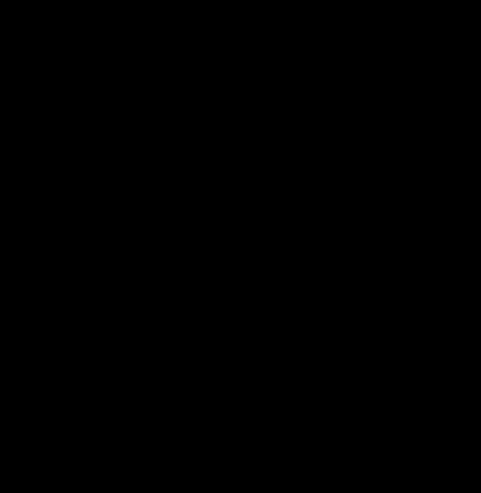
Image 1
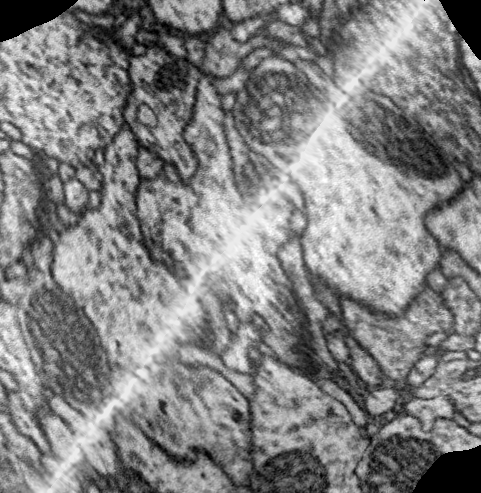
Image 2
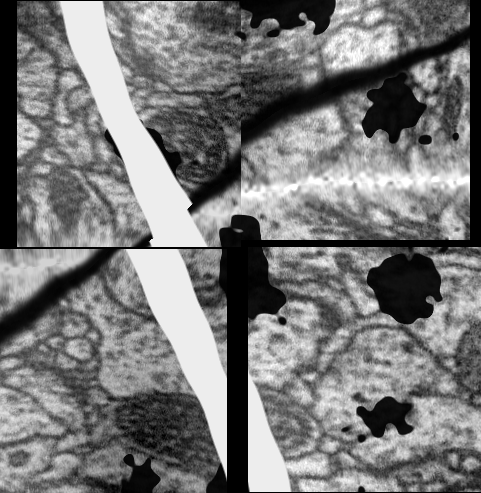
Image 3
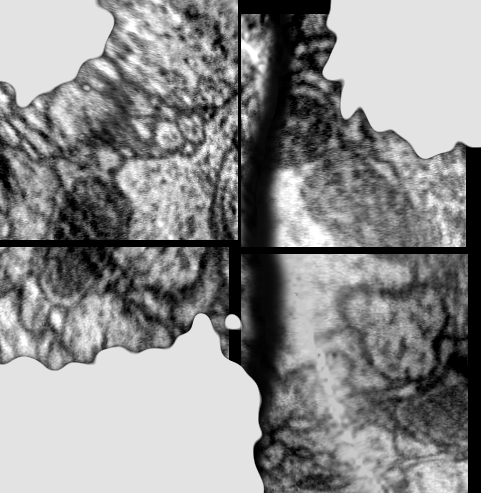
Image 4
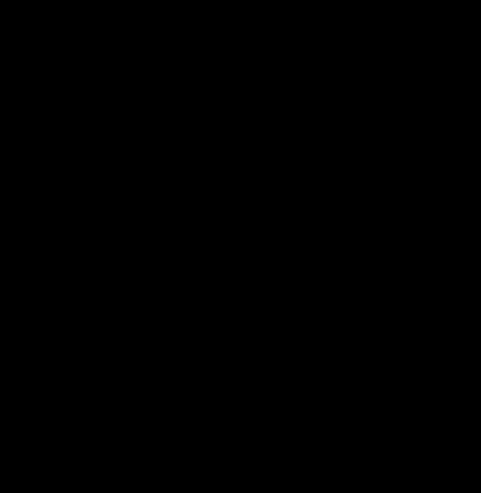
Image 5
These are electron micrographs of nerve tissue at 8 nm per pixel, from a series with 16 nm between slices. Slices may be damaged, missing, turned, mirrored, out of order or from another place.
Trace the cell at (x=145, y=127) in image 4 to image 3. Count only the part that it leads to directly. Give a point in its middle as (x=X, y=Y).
(x=65, y=363)

